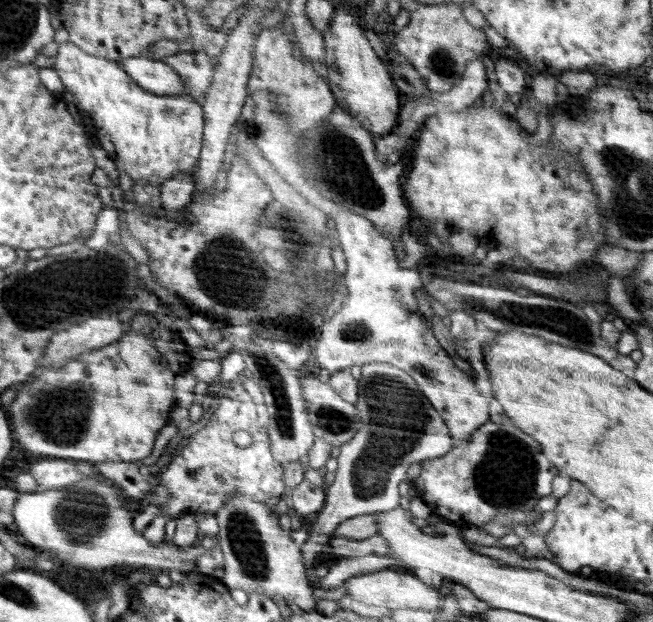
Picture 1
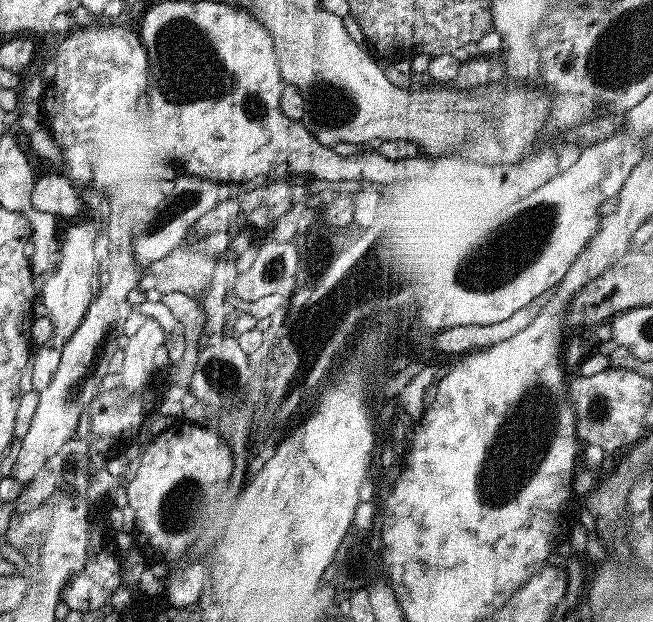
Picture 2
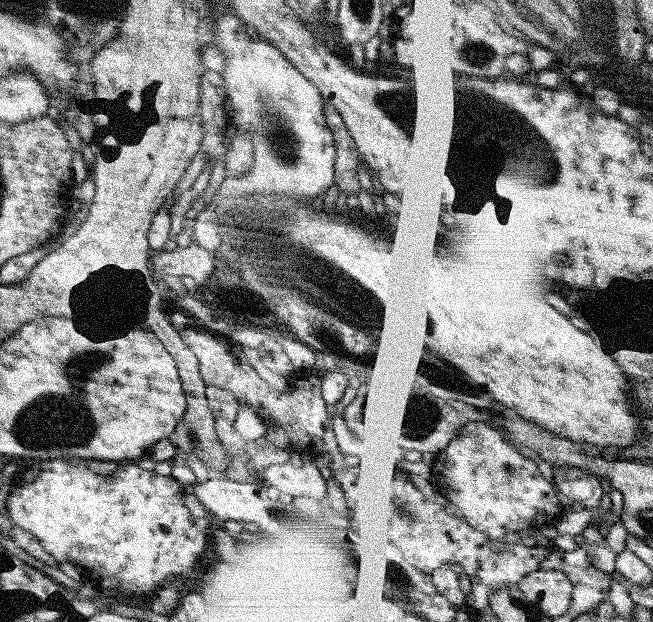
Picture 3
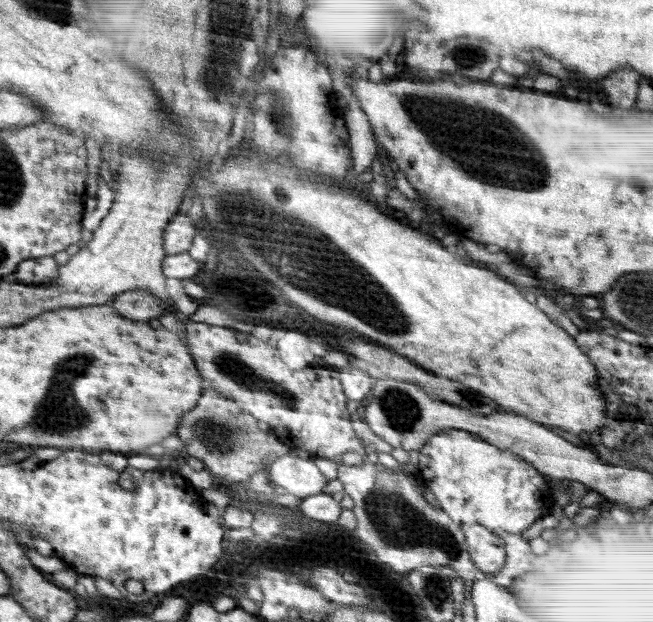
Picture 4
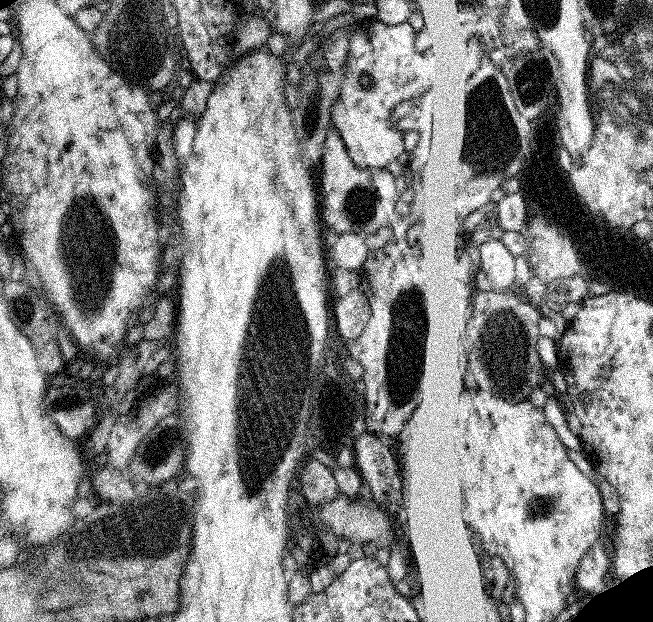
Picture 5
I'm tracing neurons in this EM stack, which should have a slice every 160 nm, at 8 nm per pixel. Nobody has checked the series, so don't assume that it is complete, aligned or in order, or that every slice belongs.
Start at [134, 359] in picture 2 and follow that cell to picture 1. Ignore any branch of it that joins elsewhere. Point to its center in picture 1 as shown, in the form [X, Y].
[529, 591]

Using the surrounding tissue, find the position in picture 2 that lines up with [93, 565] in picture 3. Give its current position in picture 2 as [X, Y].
[49, 112]

